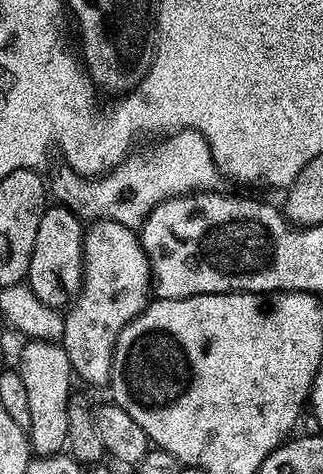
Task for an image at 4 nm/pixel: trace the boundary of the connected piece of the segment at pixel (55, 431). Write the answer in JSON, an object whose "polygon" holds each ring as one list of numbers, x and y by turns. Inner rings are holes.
{"polygon":[[30,340,26,344,18,354,16,369,28,392,28,409,32,415,32,424,28,431,30,448,38,456,60,454,67,449,68,412,72,397,70,361,66,349,57,341]]}

